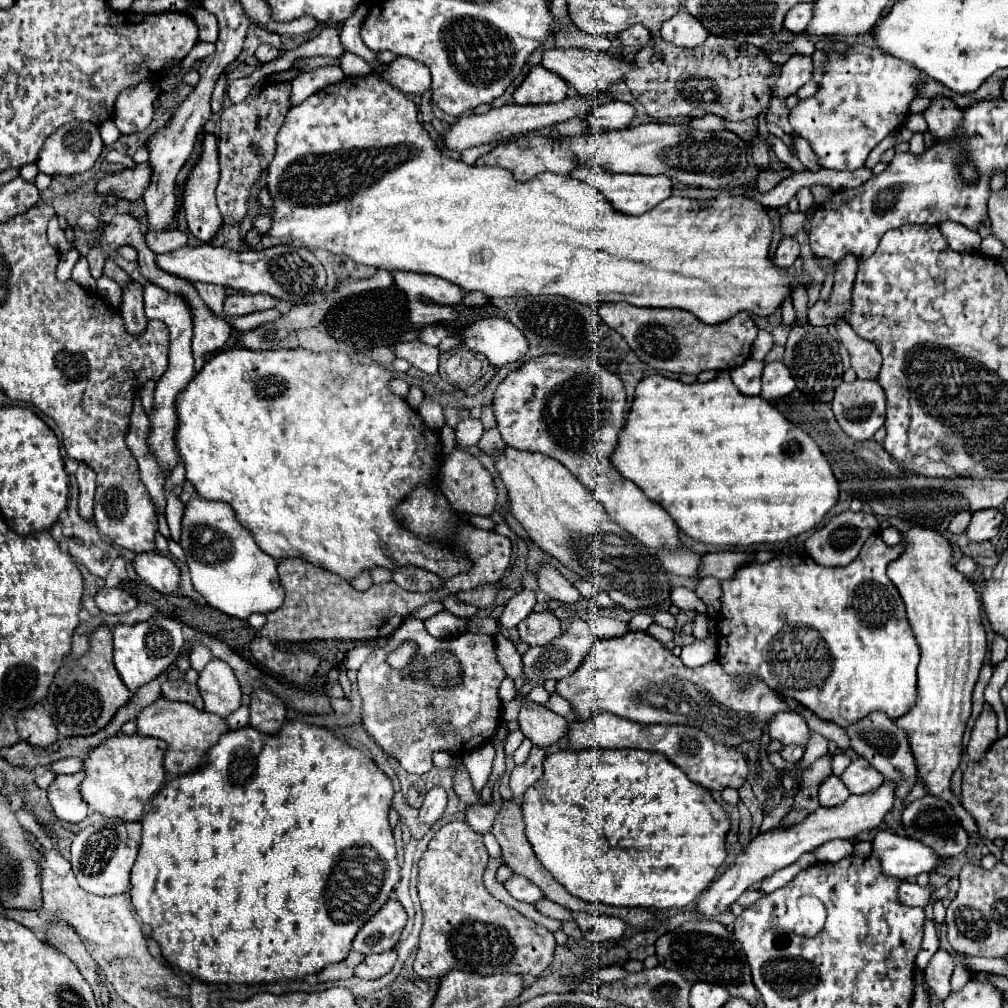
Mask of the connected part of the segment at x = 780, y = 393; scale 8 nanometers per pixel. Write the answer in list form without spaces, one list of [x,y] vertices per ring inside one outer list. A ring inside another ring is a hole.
[[[781,361],[767,363],[763,369],[763,391],[761,397],[767,401],[779,401],[795,389],[795,381],[789,369]]]

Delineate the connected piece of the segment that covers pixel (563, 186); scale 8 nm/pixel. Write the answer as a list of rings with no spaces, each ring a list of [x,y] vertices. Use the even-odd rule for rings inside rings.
[[[361,3],[359,9],[345,21],[345,27],[341,31],[341,43],[347,51],[363,57],[371,63],[373,73],[367,77],[345,77],[341,85],[333,85],[327,89],[321,89],[307,97],[303,103],[295,105],[277,135],[277,153],[275,159],[267,171],[269,177],[269,193],[275,203],[273,213],[273,227],[269,229],[271,237],[291,237],[295,243],[301,243],[315,249],[325,249],[329,253],[343,253],[351,257],[355,263],[373,265],[377,269],[387,271],[423,271],[441,279],[447,279],[461,287],[463,291],[483,291],[487,297],[527,297],[527,295],[561,295],[571,301],[577,301],[581,305],[601,305],[601,303],[617,303],[625,301],[637,307],[667,307],[667,309],[683,309],[693,313],[703,323],[723,323],[731,319],[733,315],[747,311],[757,317],[769,317],[773,315],[785,299],[793,297],[793,289],[797,285],[809,287],[815,283],[815,279],[805,271],[803,261],[795,261],[791,267],[779,267],[769,257],[769,245],[773,237],[773,223],[767,215],[767,209],[749,197],[743,195],[731,195],[729,191],[719,191],[713,199],[707,203],[671,195],[663,203],[659,203],[655,209],[647,211],[645,215],[625,215],[613,209],[613,205],[605,199],[601,191],[591,187],[589,183],[571,179],[569,175],[557,175],[557,173],[543,173],[535,175],[527,183],[517,183],[511,175],[511,171],[501,167],[487,167],[487,165],[465,165],[463,161],[453,161],[441,153],[441,149],[435,145],[435,141],[429,137],[429,133],[421,127],[417,121],[417,107],[411,99],[407,99],[401,91],[391,87],[381,77],[381,63],[375,59],[375,53],[361,43],[359,29],[369,13],[367,3]]]

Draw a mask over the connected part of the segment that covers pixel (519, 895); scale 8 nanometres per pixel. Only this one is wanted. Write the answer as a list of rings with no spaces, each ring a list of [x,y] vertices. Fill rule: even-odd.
[[[514,874],[510,880],[505,882],[504,887],[515,899],[525,901],[525,903],[535,903],[537,899],[543,897],[537,885],[533,885],[530,880],[519,874]]]

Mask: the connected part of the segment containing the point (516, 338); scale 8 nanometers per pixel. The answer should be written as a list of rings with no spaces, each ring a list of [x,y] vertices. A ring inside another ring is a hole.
[[[503,317],[475,321],[465,331],[463,341],[471,351],[483,353],[495,367],[517,361],[527,353],[527,339],[523,339],[523,333]]]

